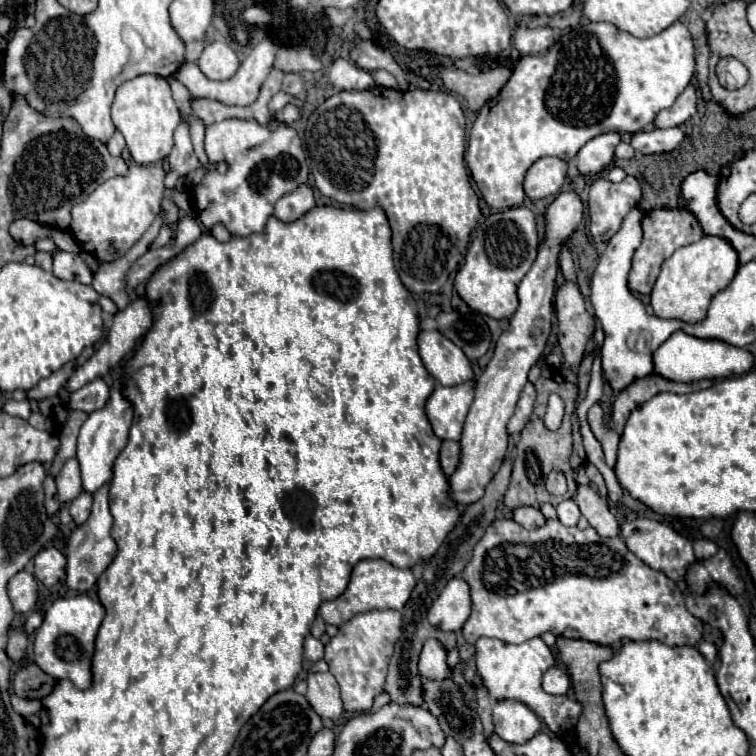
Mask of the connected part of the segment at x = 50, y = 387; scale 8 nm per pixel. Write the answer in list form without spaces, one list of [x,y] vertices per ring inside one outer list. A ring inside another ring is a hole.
[[[71,360],[67,366],[63,366],[61,370],[57,370],[55,374],[51,374],[43,382],[39,382],[35,388],[31,388],[29,390],[29,398],[43,400],[43,398],[49,398],[49,396],[59,394],[59,390],[65,386],[65,382],[73,374],[73,370],[75,370],[75,360]]]

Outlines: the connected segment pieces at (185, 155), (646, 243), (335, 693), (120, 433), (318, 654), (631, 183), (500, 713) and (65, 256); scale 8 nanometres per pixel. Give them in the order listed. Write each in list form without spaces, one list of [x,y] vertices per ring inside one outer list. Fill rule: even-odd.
[[[183,122],[179,124],[179,128],[175,130],[175,146],[173,152],[169,154],[169,172],[165,176],[165,188],[167,190],[175,190],[177,180],[183,174],[189,174],[197,168],[205,168],[205,170],[219,170],[223,174],[223,170],[227,170],[227,166],[223,166],[223,162],[219,162],[219,166],[211,166],[211,162],[201,164],[199,158],[193,152],[193,144],[189,138],[189,126]]]
[[[655,208],[649,210],[643,216],[643,240],[637,252],[633,254],[633,266],[631,266],[631,290],[637,294],[649,294],[655,278],[661,270],[661,264],[681,246],[699,242],[704,233],[697,222],[697,218],[687,208]]]
[[[311,672],[307,676],[307,700],[311,708],[321,716],[321,718],[331,718],[337,720],[343,712],[343,704],[339,698],[339,684],[329,672]]]
[[[119,378],[111,386],[111,396],[109,396],[107,404],[103,408],[91,412],[79,432],[77,460],[79,460],[81,478],[83,478],[83,490],[95,492],[105,482],[111,480],[113,462],[115,462],[117,454],[123,450],[123,446],[127,444],[127,434],[129,434],[131,422],[133,422],[131,402],[127,402],[127,398],[123,398],[123,378]]]
[[[307,636],[303,646],[305,646],[305,658],[307,658],[307,660],[311,660],[311,662],[319,662],[319,660],[323,658],[323,650],[325,650],[325,646],[321,644],[321,640],[317,640],[317,638],[313,638],[313,636]]]
[[[627,176],[619,184],[605,178],[595,180],[589,188],[589,232],[593,242],[609,242],[639,198],[641,184],[633,176]]]
[[[501,700],[493,704],[493,724],[495,734],[509,744],[527,742],[541,732],[541,720],[537,714],[515,700]]]
[[[55,252],[53,254],[53,274],[61,280],[75,280],[81,284],[91,284],[93,274],[77,254]]]

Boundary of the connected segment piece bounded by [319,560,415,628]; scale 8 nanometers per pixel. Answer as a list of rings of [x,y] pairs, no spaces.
[[[361,560],[353,568],[351,582],[349,582],[347,590],[339,598],[323,602],[321,608],[319,608],[319,614],[323,616],[323,620],[327,624],[333,624],[333,626],[339,628],[341,624],[349,622],[355,614],[369,612],[369,610],[375,610],[375,608],[403,610],[413,586],[415,586],[415,578],[413,578],[409,568],[405,568],[405,570],[395,568],[393,564],[389,564],[385,560]]]

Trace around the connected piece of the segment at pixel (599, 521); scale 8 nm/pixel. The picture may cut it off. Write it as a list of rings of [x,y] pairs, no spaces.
[[[579,486],[575,502],[581,510],[581,514],[589,520],[589,524],[597,530],[603,538],[615,538],[619,536],[619,522],[611,514],[609,506],[599,498],[599,494],[591,486]]]

